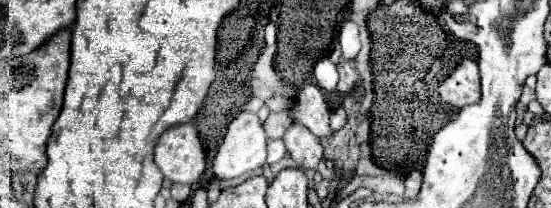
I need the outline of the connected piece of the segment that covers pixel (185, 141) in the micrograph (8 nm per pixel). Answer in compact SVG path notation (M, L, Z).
M188 122L168 128L154 146L154 164L172 182L198 180L206 170L206 154L196 126Z

